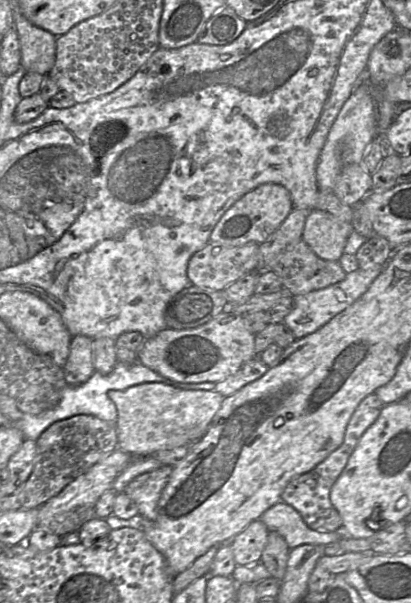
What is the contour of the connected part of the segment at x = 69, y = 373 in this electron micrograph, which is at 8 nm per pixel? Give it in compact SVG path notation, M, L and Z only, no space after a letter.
M84 335L73 336L70 352L63 367L68 385L85 383L95 371L93 339Z

